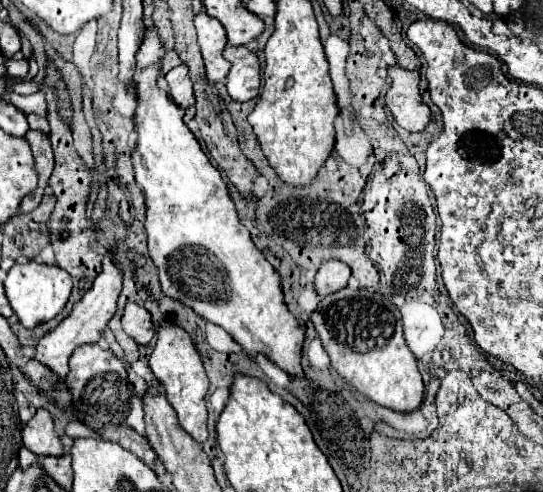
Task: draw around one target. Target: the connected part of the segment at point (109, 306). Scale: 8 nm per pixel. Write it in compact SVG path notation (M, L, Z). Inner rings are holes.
M106 255L102 273L94 279L92 289L74 305L70 317L66 317L54 331L50 331L48 335L44 335L40 339L40 343L36 345L36 359L40 363L48 365L52 371L56 371L60 377L66 377L66 373L68 373L68 359L74 353L74 349L80 347L80 345L86 345L86 343L98 343L100 333L104 331L106 323L110 321L110 317L116 311L116 301L118 301L120 287L122 287L120 271L114 267L112 257Z

